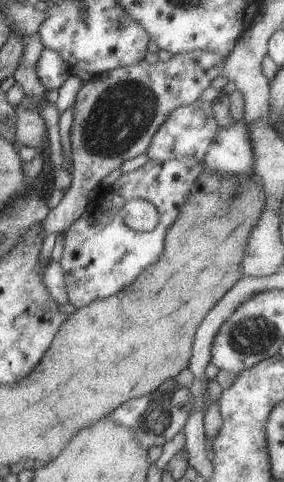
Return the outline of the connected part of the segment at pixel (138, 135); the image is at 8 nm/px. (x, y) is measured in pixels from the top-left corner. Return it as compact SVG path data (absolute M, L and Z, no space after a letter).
M196 50L182 55L173 55L167 62L158 60L155 64L141 62L119 67L109 72L94 75L91 80L82 84L75 97L72 108L73 122L70 128L71 141L71 184L64 193L59 204L49 210L46 219L40 223L43 234L57 235L66 231L84 212L88 192L91 192L113 170L126 161L146 153L152 136L162 125L171 111L177 107L192 104L210 85L210 82L220 75L226 57L217 53Z

